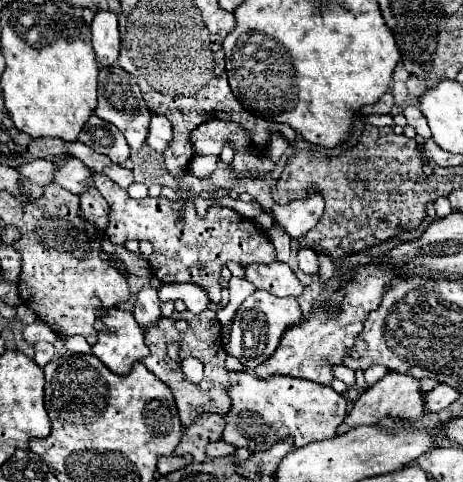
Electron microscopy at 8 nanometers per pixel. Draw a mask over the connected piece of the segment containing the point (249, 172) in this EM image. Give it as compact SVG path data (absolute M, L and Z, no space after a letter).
M237 152L233 158L232 165L241 179L263 179L267 173L275 169L275 163L269 157L257 157L248 152Z

